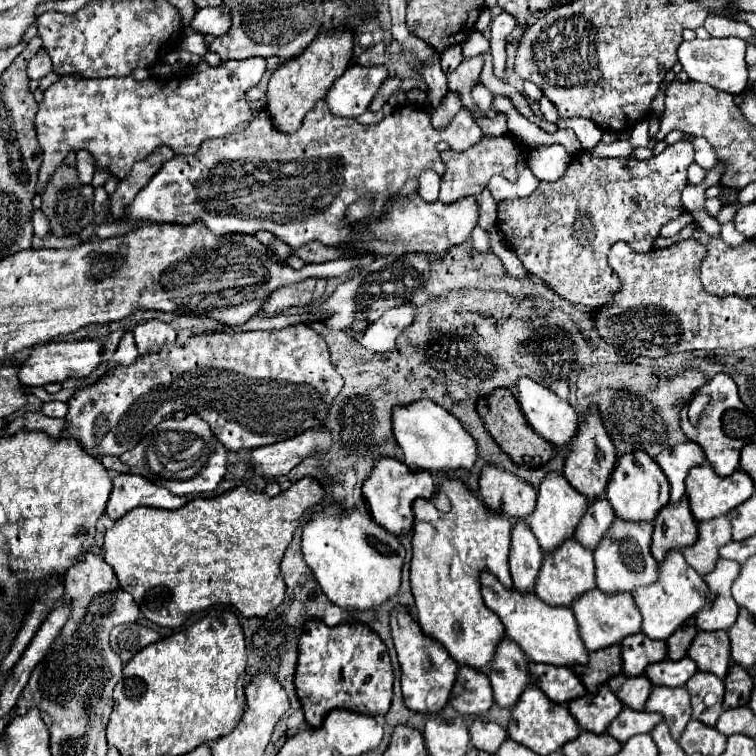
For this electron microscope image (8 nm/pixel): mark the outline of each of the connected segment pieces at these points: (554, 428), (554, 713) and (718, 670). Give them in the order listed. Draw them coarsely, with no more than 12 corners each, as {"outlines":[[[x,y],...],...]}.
{"outlines":[[[521,377],[517,401],[529,425],[567,447],[579,415],[551,389]],[[527,687],[507,733],[539,755],[577,739],[567,705]],[[699,631],[687,655],[723,679],[731,663],[725,631]]]}

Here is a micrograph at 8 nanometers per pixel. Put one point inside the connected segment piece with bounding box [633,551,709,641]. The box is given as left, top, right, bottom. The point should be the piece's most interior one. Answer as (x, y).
(680, 592)

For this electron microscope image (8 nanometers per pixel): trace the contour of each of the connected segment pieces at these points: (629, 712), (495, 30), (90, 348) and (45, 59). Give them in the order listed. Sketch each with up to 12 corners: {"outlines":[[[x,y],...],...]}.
{"outlines":[[[629,707],[613,719],[607,733],[619,743],[651,733],[659,713]],[[499,13],[491,23],[495,77],[505,77],[505,43],[515,19]],[[49,341],[19,367],[25,387],[87,377],[99,341]],[[45,49],[27,65],[29,79],[41,79],[53,71]]]}

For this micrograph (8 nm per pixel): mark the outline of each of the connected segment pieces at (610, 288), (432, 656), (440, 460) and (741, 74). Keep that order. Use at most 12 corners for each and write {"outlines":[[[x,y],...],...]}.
{"outlines":[[[691,137],[647,161],[581,151],[499,201],[531,275],[599,309],[611,245],[683,213]],[[405,609],[391,613],[411,711],[443,711],[459,665]],[[443,407],[393,409],[411,471],[471,471],[477,443]],[[683,41],[691,81],[737,95],[747,85],[745,41]]]}

